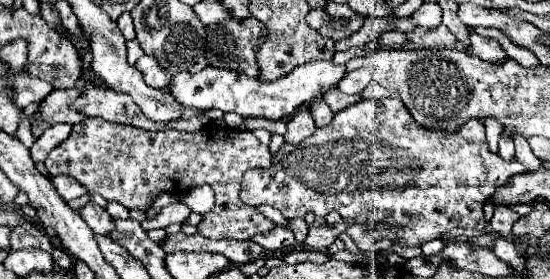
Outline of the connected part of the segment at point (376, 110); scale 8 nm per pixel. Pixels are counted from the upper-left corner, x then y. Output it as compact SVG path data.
M389 97L385 101L375 101L375 99L361 99L357 101L355 105L349 105L345 107L343 111L335 113L333 121L323 127L323 129L317 129L313 133L313 137L301 141L299 145L289 145L285 143L277 155L273 155L273 165L271 169L265 169L265 171L249 171L245 173L243 177L243 193L241 193L241 201L247 203L247 205L271 205L271 207L277 207L287 219L297 219L297 217L305 217L307 213L315 213L317 217L325 217L329 211L339 211L341 217L353 217L357 223L367 223L369 229L366 229L367 234L379 235L381 233L381 227L389 225L389 227L399 227L399 241L403 241L405 245L417 245L417 243L423 243L423 241L431 241L431 239L439 239L443 233L455 229L455 227L465 227L465 229L485 229L487 223L483 221L483 205L485 201L493 195L493 189L503 185L511 175L517 175L517 173L527 173L529 169L525 169L517 159L513 159L511 163L505 163L499 155L491 153L487 149L487 141L485 141L485 127L481 121L467 121L457 133L453 135L443 135L443 133L433 133L421 125L417 125L417 121L411 117L411 113L405 109L403 101L397 99L397 97Z

